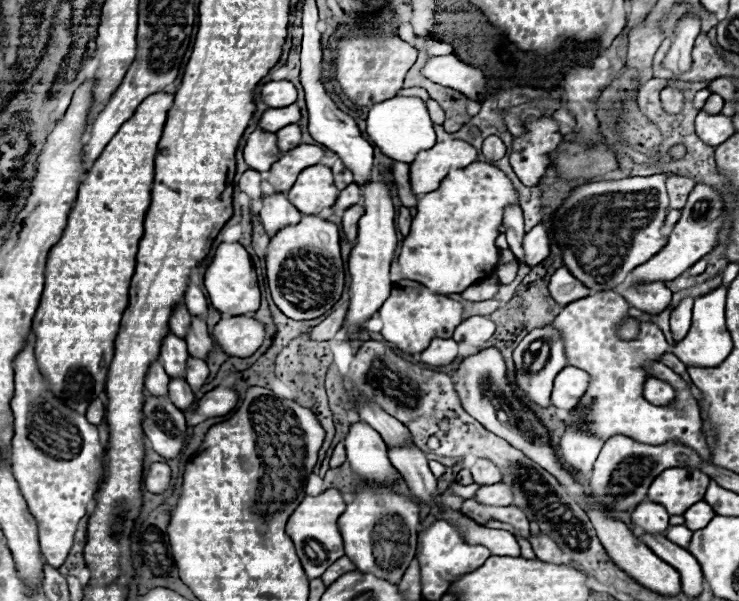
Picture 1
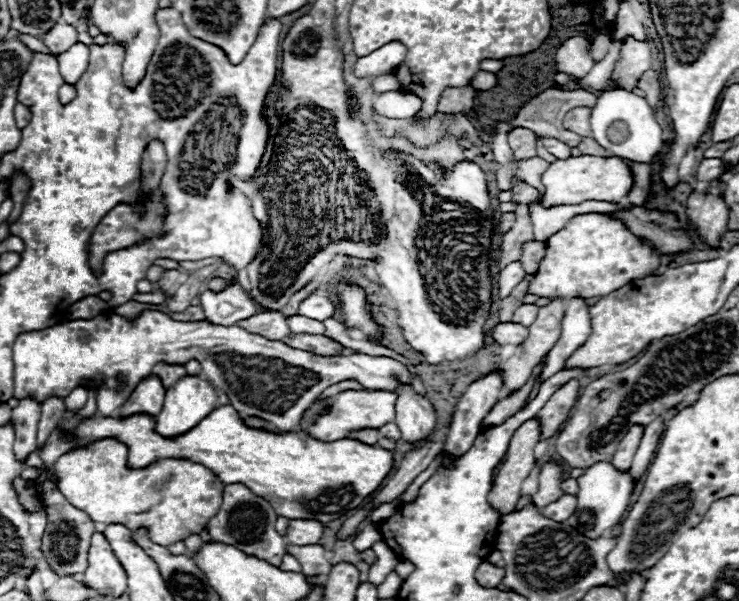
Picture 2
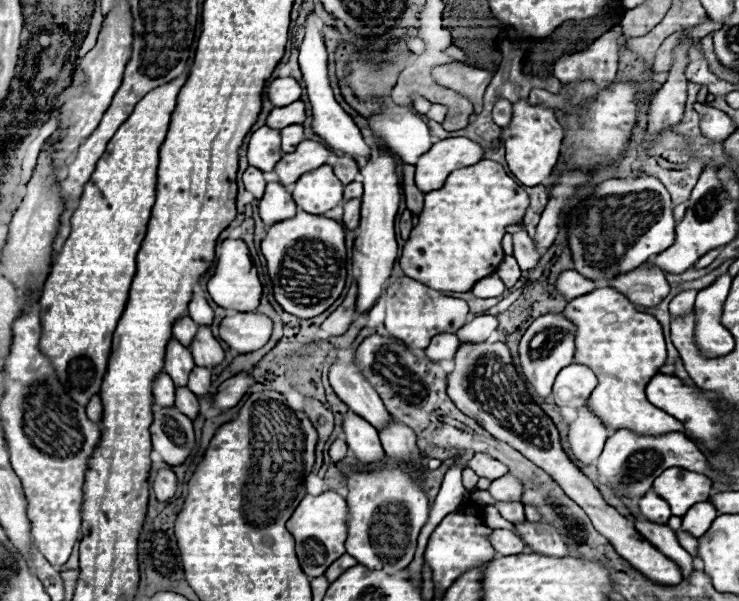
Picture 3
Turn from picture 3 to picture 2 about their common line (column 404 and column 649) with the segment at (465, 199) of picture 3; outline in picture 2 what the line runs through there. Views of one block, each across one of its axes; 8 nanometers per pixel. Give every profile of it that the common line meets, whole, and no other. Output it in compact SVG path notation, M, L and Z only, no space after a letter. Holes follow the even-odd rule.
M590 212L574 216L560 232L546 240L546 256L540 262L536 278L532 280L528 292L546 298L606 296L630 280L650 276L658 266L658 252L648 242L634 236L620 218Z

